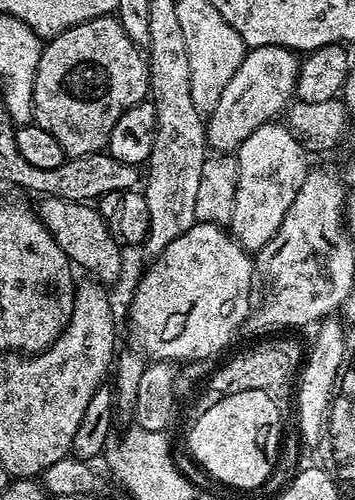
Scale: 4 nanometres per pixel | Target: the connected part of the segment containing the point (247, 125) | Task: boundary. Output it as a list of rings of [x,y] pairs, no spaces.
[[[262,46],[245,51],[242,66],[238,66],[238,70],[234,70],[234,78],[230,78],[230,82],[226,82],[226,90],[222,90],[222,98],[218,98],[218,106],[214,106],[214,110],[207,113],[209,149],[216,154],[235,153],[240,144],[246,142],[246,138],[250,138],[250,134],[254,134],[254,130],[258,130],[258,126],[275,121],[279,117],[276,115],[280,111],[281,115],[293,99],[296,90],[296,76],[300,73],[300,66],[301,61],[291,48]]]

